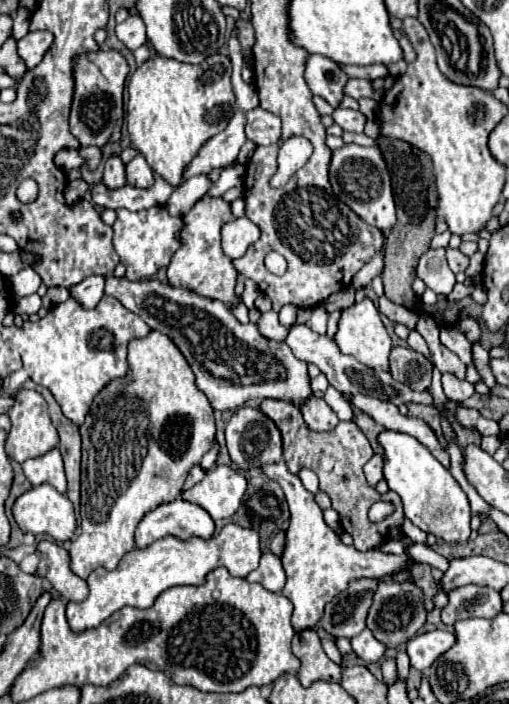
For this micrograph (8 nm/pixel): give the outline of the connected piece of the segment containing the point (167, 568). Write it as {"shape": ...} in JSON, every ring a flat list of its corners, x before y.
{"shape":[[225,525,217,537,211,539,177,539,177,537,165,537,155,543,151,543,145,549,135,547,123,559,113,571,107,571,103,567,97,567,89,577,89,597,83,603,67,603,67,623,71,631,81,633,87,629,93,629,101,625,105,619,109,619,115,611,121,607,141,607,147,609,155,603,155,599,177,585,203,585,207,575,221,567,227,567,227,571,233,577,247,577,253,569,257,569,261,557,259,549,259,533,253,529,243,529,239,525]]}

